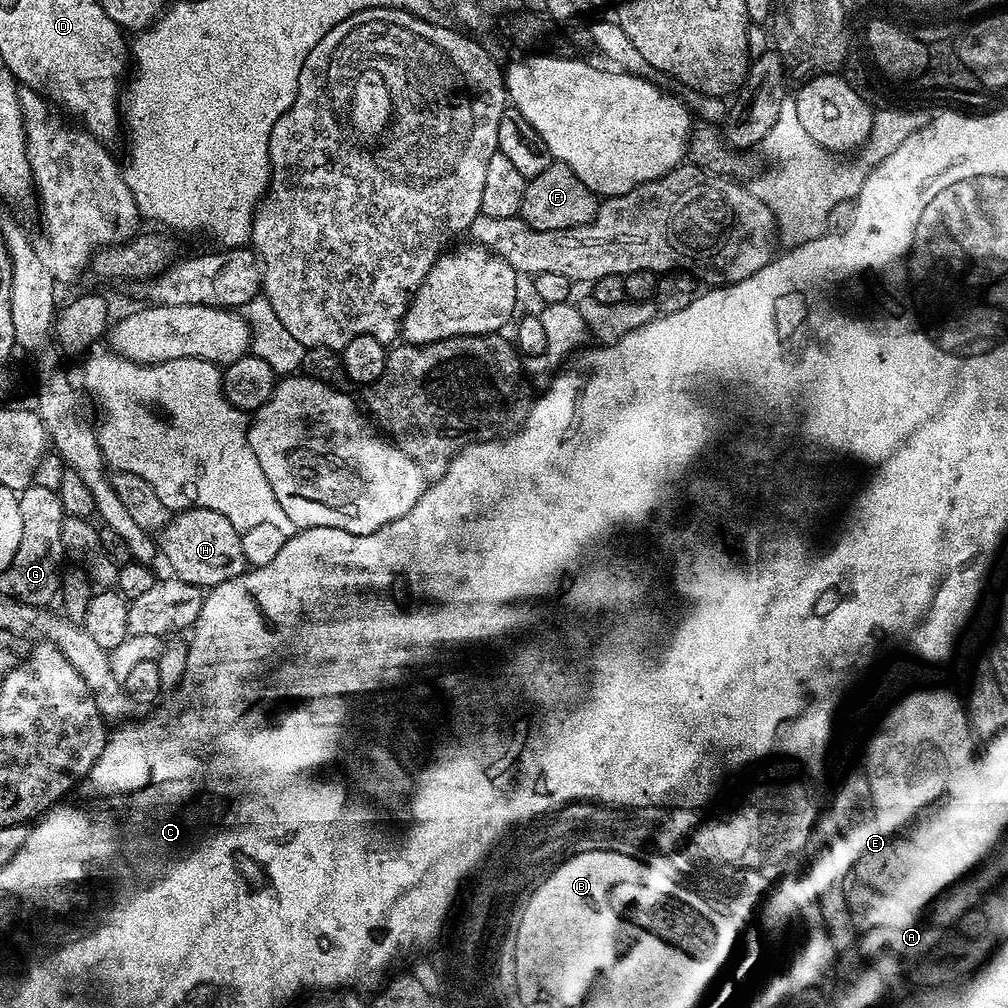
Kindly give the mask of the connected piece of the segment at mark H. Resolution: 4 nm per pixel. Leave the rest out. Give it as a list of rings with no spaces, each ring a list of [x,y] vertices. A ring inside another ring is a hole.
[[[187,508],[169,515],[168,524],[158,533],[158,552],[168,559],[173,577],[207,590],[242,575],[249,567],[242,554],[240,533],[217,510]]]

